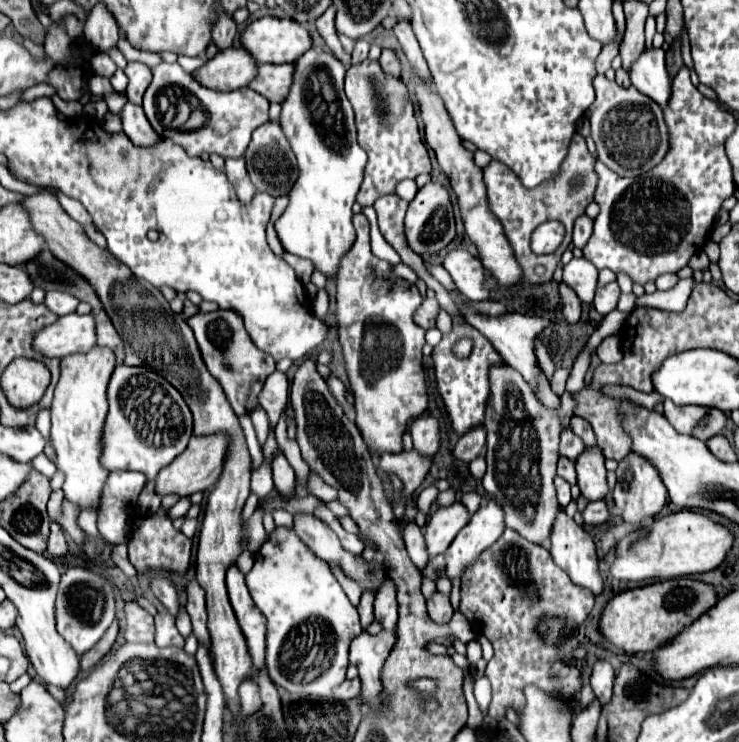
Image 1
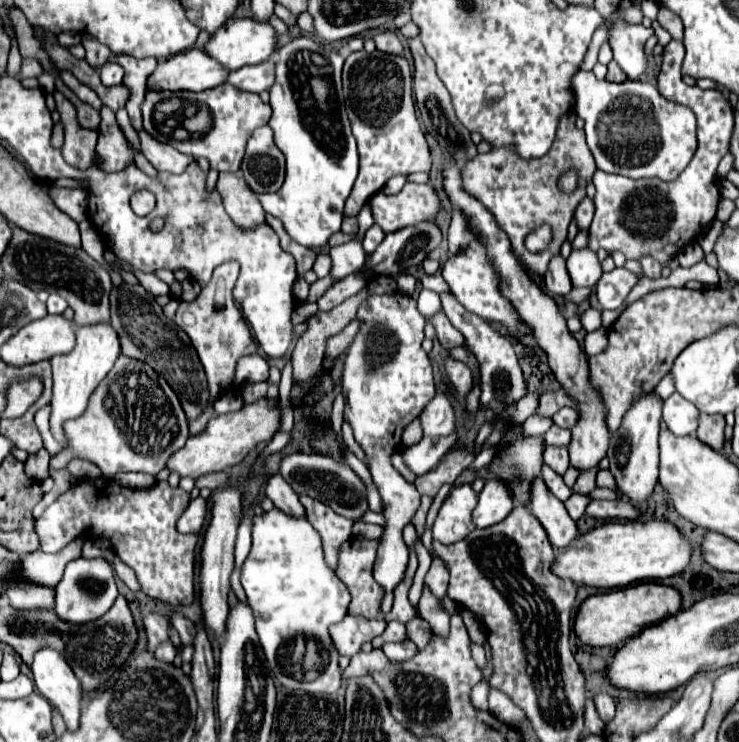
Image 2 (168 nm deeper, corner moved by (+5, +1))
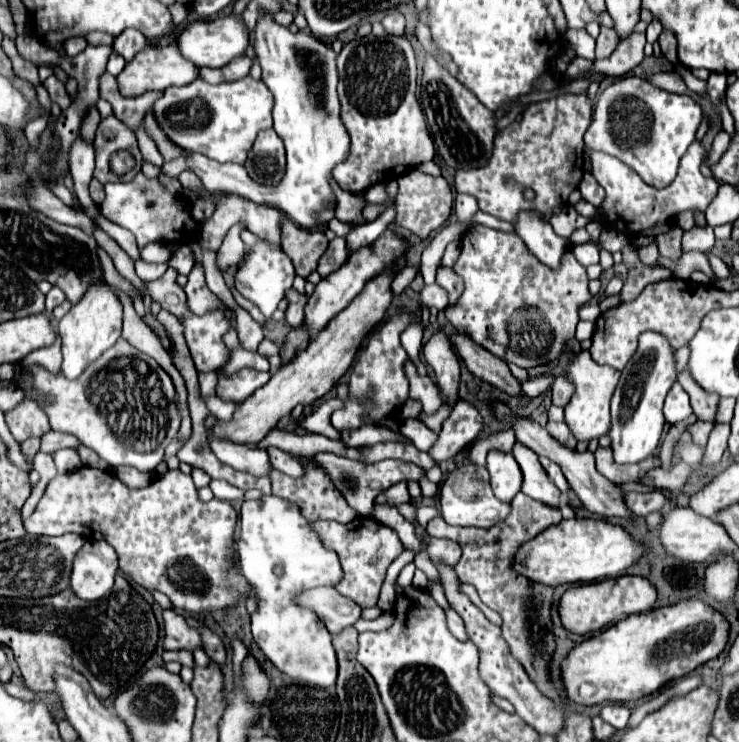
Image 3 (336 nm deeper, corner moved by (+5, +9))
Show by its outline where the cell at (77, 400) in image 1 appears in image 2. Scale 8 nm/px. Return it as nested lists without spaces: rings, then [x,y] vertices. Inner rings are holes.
[[[110,323],[82,325],[82,327],[76,327],[74,331],[76,331],[76,347],[66,355],[58,355],[58,357],[50,359],[52,375],[54,375],[50,425],[52,425],[56,439],[62,443],[68,443],[64,437],[64,431],[62,431],[62,423],[66,419],[72,419],[72,417],[78,417],[84,413],[84,409],[88,405],[88,397],[98,387],[98,383],[108,375],[108,371],[112,369],[114,361],[120,355],[120,341]]]

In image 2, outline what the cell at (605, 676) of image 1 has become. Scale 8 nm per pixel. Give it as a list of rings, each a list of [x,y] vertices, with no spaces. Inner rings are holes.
[[[600,693],[600,695],[596,695],[594,703],[596,703],[596,709],[598,709],[598,713],[600,713],[600,719],[602,719],[604,723],[608,723],[610,719],[614,719],[616,703],[612,701],[612,697],[610,697],[610,695],[606,695],[606,693]]]

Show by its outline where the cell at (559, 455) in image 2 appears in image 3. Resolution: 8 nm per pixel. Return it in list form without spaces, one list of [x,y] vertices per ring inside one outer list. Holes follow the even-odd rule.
[[[548,421],[546,429],[548,429],[548,433],[550,433],[558,443],[562,443],[564,447],[570,447],[570,449],[576,447],[574,435],[570,433],[570,429],[568,429],[566,423],[552,423],[552,421]]]

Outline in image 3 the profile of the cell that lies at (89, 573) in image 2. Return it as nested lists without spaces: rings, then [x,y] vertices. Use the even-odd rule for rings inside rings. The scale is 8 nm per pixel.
[[[86,541],[74,557],[70,589],[78,599],[96,601],[112,589],[116,571],[118,557],[114,547],[106,545],[106,541]]]

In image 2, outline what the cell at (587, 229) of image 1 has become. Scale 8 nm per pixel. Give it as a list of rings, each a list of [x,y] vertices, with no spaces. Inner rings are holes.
[[[584,197],[584,199],[580,201],[580,205],[576,207],[574,217],[576,217],[580,229],[588,229],[588,227],[590,227],[590,221],[592,221],[592,217],[594,217],[594,201],[592,201],[590,197]]]

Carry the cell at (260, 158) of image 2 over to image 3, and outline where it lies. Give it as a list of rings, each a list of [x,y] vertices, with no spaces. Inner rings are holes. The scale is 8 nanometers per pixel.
[[[274,129],[260,131],[244,163],[248,175],[256,183],[274,185],[284,177],[284,165],[286,157],[282,139],[276,135]]]

